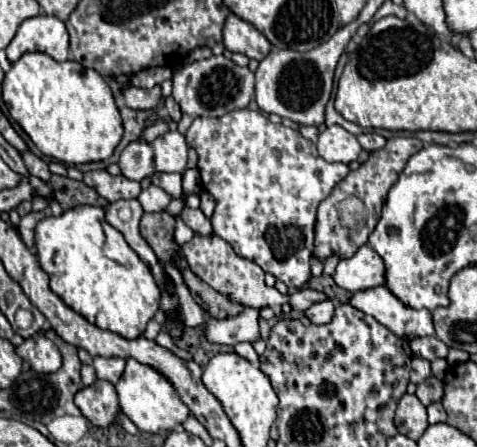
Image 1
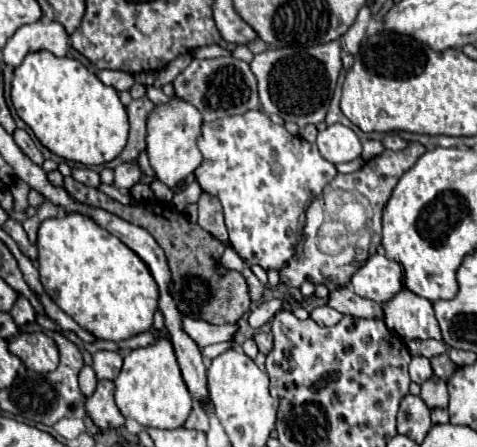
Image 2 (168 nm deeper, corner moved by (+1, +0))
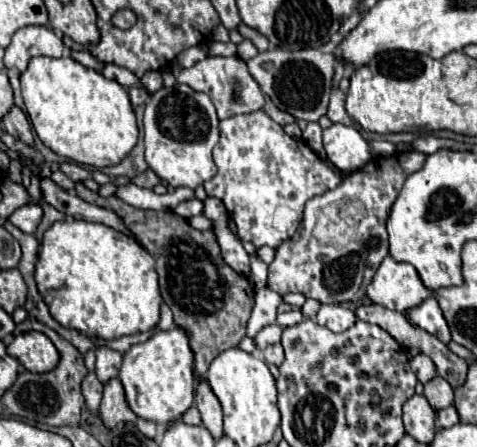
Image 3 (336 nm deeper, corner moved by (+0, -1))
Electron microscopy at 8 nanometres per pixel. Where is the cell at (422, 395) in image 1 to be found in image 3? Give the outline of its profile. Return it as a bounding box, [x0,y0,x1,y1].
[425,376,453,410]

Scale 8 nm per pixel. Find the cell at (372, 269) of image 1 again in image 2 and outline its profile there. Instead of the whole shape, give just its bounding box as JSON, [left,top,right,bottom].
[352,253,404,303]

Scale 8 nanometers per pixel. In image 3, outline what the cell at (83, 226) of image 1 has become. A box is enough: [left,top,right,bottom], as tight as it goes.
[35,218,161,340]

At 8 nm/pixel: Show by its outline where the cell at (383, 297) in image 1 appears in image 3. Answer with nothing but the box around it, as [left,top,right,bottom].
[405,296,451,344]

